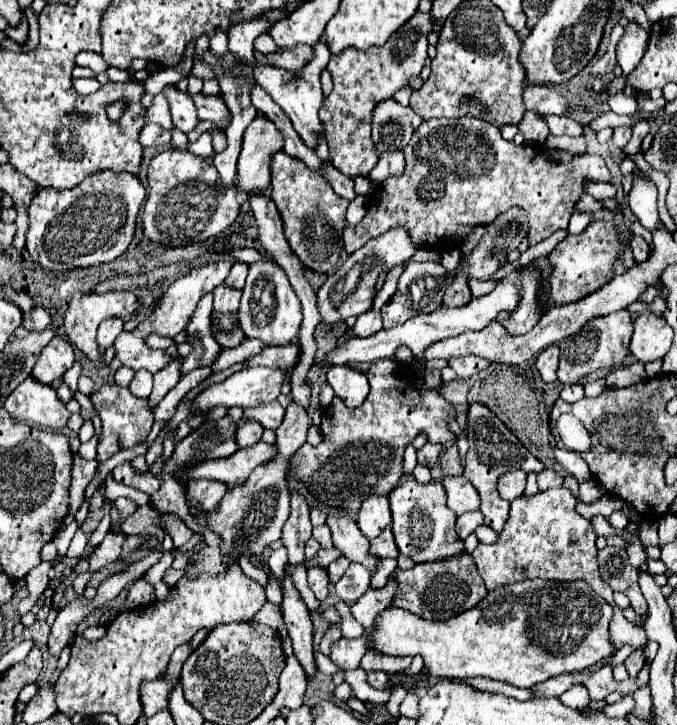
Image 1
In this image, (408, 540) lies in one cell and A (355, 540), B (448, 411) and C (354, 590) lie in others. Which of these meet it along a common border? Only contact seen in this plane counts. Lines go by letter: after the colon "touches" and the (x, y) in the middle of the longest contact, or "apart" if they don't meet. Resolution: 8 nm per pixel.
A: apart
B: touches (395, 487)
C: apart

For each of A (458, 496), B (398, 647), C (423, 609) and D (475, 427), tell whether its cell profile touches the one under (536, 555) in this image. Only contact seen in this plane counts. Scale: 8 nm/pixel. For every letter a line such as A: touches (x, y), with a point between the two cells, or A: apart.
A: apart
B: touches (560, 581)
C: touches (479, 573)
D: touches (507, 519)

